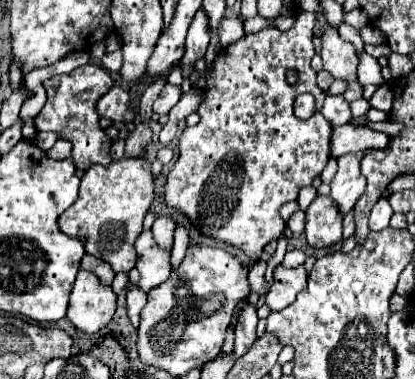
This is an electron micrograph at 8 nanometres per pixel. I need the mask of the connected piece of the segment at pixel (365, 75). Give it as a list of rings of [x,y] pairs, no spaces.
[[[367,52],[359,54],[359,82],[363,86],[367,84],[375,84],[375,86],[383,86],[383,78],[381,78],[381,66],[377,62],[377,58],[369,56]]]

